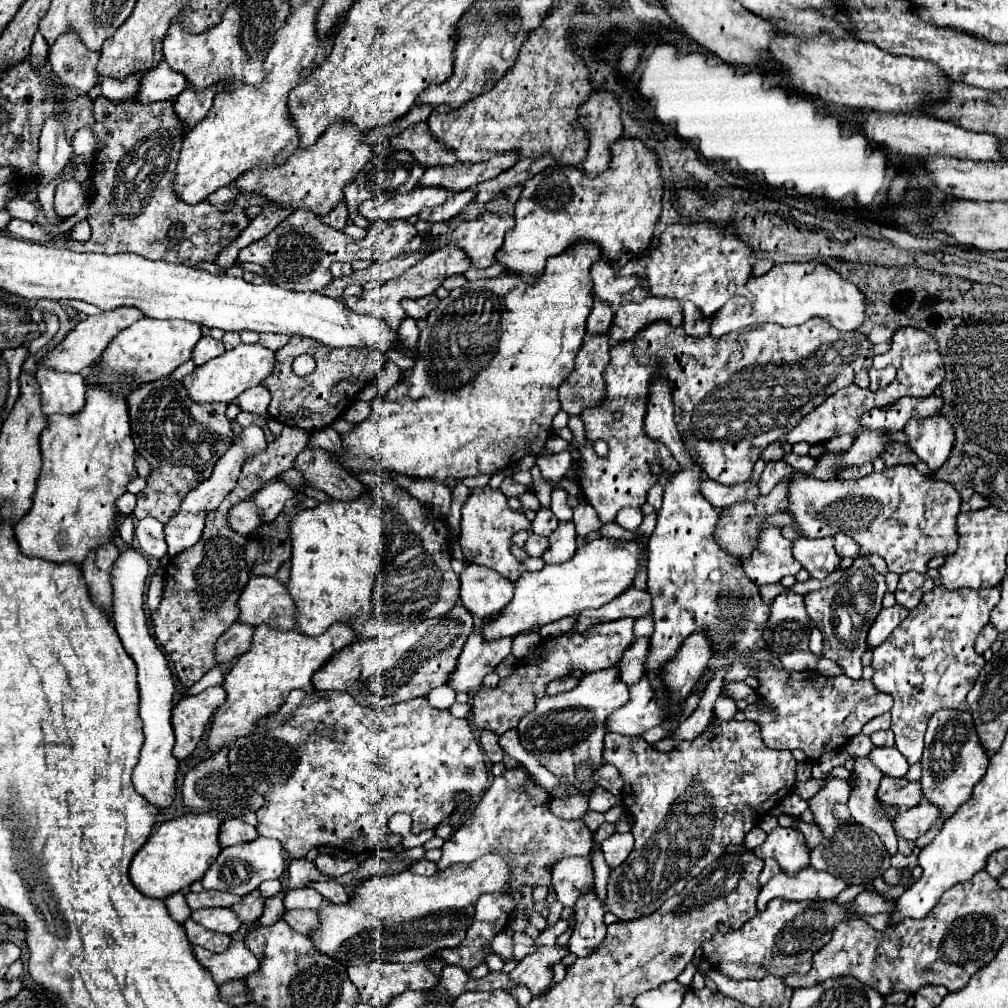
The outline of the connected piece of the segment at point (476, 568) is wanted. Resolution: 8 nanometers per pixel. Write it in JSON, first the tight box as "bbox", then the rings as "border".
{"bbox":[460,565,512,619],"border":[[[466,565],[460,573],[462,605],[476,619],[486,619],[504,609],[504,605],[512,601],[512,589],[512,581],[480,565]]]}

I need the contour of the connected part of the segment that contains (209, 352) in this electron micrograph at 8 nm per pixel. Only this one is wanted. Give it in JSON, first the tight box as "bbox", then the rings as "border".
{"bbox":[192,337,224,365],"border":[[[202,337],[198,343],[196,343],[196,349],[192,349],[192,361],[196,365],[204,365],[206,361],[214,359],[214,357],[220,357],[224,353],[224,345],[222,341],[216,341],[212,337]]]}

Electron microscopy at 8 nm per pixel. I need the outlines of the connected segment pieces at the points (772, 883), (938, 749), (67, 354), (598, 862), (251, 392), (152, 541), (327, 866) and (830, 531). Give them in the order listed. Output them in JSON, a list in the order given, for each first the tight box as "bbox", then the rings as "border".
[{"bbox":[758,865,848,911],"border":[[[810,865],[800,869],[796,875],[786,875],[778,873],[774,875],[758,895],[758,911],[764,911],[770,899],[782,897],[782,899],[792,899],[792,901],[826,901],[838,897],[848,885],[840,879],[830,875],[828,871],[818,871]]]},{"bbox":[916,709,990,847],"border":[[[940,709],[928,723],[926,731],[926,747],[922,755],[922,795],[928,803],[936,805],[940,809],[940,817],[928,833],[916,839],[916,847],[926,847],[934,841],[934,837],[940,833],[946,819],[950,819],[962,803],[966,803],[972,797],[974,785],[984,777],[988,767],[990,755],[984,751],[984,747],[978,741],[972,715],[968,711],[954,711],[954,709]]]},{"bbox":[44,307,142,373],"border":[[[118,307],[114,311],[104,311],[94,317],[86,317],[68,333],[68,337],[64,337],[64,341],[56,349],[52,349],[52,353],[48,353],[48,357],[44,357],[44,365],[48,365],[48,369],[60,369],[66,373],[82,373],[82,369],[92,365],[102,355],[102,351],[120,331],[124,331],[138,319],[142,319],[142,315],[134,307]]]},{"bbox":[590,843,610,901],"border":[[[596,843],[592,845],[592,855],[590,857],[592,857],[592,869],[594,869],[594,887],[596,887],[598,897],[604,901],[604,897],[606,897],[606,879],[608,879],[610,867],[606,865],[604,855],[600,853],[600,847],[596,847]]]},{"bbox":[238,385,270,417],"border":[[[258,385],[258,387],[252,387],[252,389],[246,389],[244,393],[240,393],[238,397],[238,405],[242,411],[250,411],[250,413],[256,413],[256,415],[264,415],[268,417],[268,403],[270,403],[270,393],[264,385]]]},{"bbox":[134,517,166,559],"border":[[[154,517],[140,519],[134,529],[134,539],[138,539],[138,549],[144,557],[160,559],[166,555],[164,525],[158,519]]]},{"bbox":[314,853,358,877],"border":[[[320,853],[314,859],[314,863],[324,875],[332,875],[332,877],[340,877],[340,875],[358,867],[358,863],[354,859],[338,859],[338,857],[332,857],[332,855],[326,855],[326,853]]]},{"bbox":[786,465,960,575],"border":[[[898,465],[898,467],[892,467],[892,469],[884,469],[880,473],[870,473],[868,477],[862,477],[862,479],[850,479],[850,481],[844,481],[844,479],[832,479],[832,481],[822,481],[822,479],[814,479],[814,477],[808,477],[808,475],[800,475],[796,473],[794,479],[790,481],[790,487],[788,487],[788,509],[786,513],[792,515],[792,521],[794,521],[794,527],[800,535],[804,537],[812,537],[812,539],[820,539],[820,537],[834,537],[836,533],[846,533],[850,535],[852,539],[856,539],[858,547],[860,547],[860,555],[880,555],[886,563],[888,563],[888,569],[894,571],[896,575],[904,575],[908,571],[916,571],[916,573],[926,573],[926,563],[932,559],[932,557],[944,557],[944,555],[950,555],[956,551],[956,545],[958,545],[958,531],[956,531],[956,515],[960,513],[960,495],[958,491],[952,487],[952,485],[946,485],[944,481],[936,481],[932,477],[926,477],[924,473],[920,473],[914,465]]]}]

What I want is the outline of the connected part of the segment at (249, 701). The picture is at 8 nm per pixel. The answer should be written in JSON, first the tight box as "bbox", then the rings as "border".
{"bbox":[208,623,354,753],"border":[[[342,623],[332,625],[320,637],[306,637],[302,633],[296,633],[294,629],[278,631],[270,629],[268,625],[256,627],[252,635],[252,647],[238,657],[230,673],[224,677],[222,687],[226,689],[226,701],[212,719],[208,733],[208,749],[216,753],[238,737],[246,737],[246,733],[256,731],[258,721],[266,715],[276,713],[292,689],[312,693],[314,687],[310,677],[314,675],[314,671],[320,669],[334,653],[350,645],[354,639],[354,629]]]}

